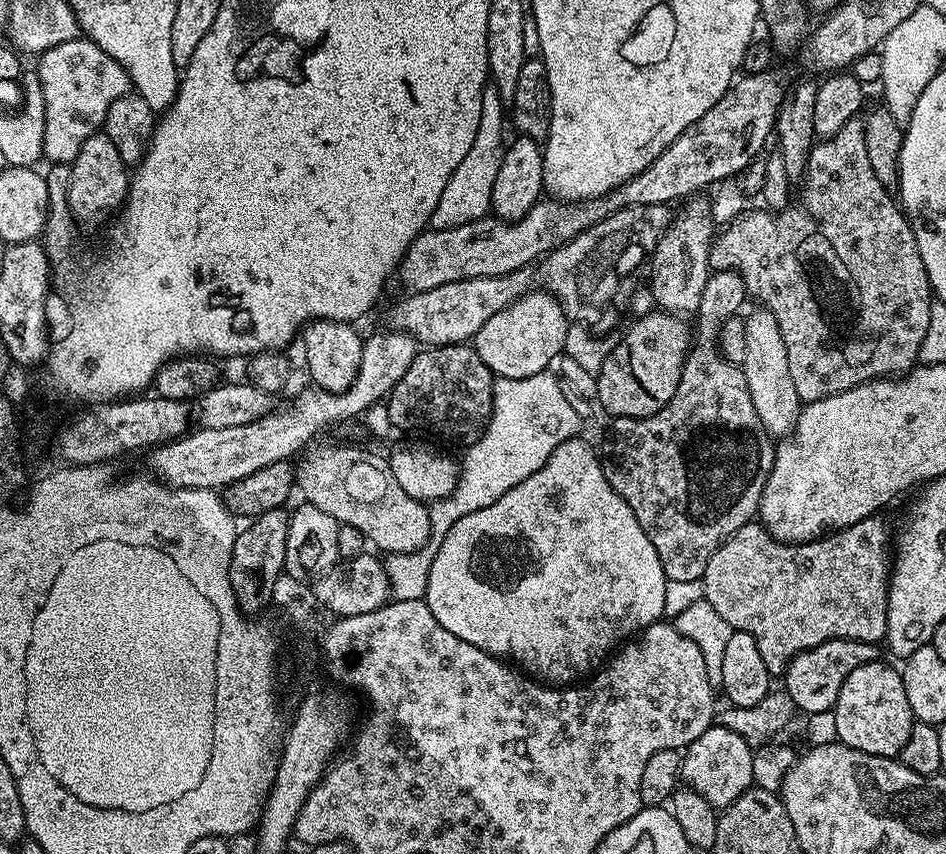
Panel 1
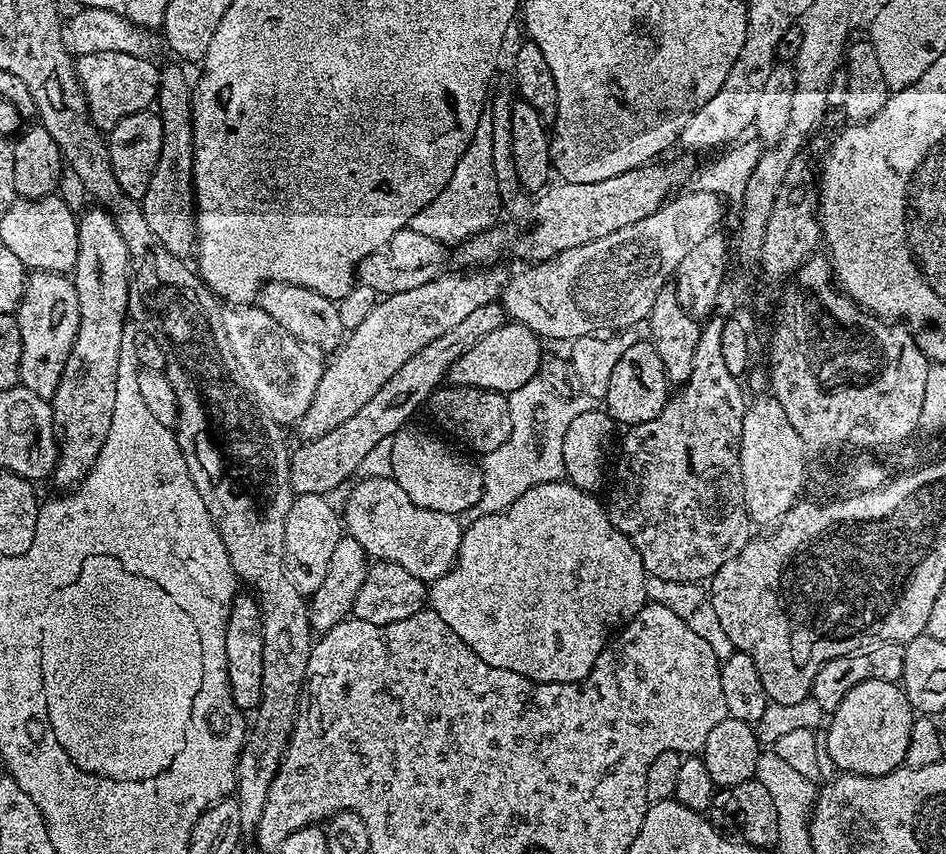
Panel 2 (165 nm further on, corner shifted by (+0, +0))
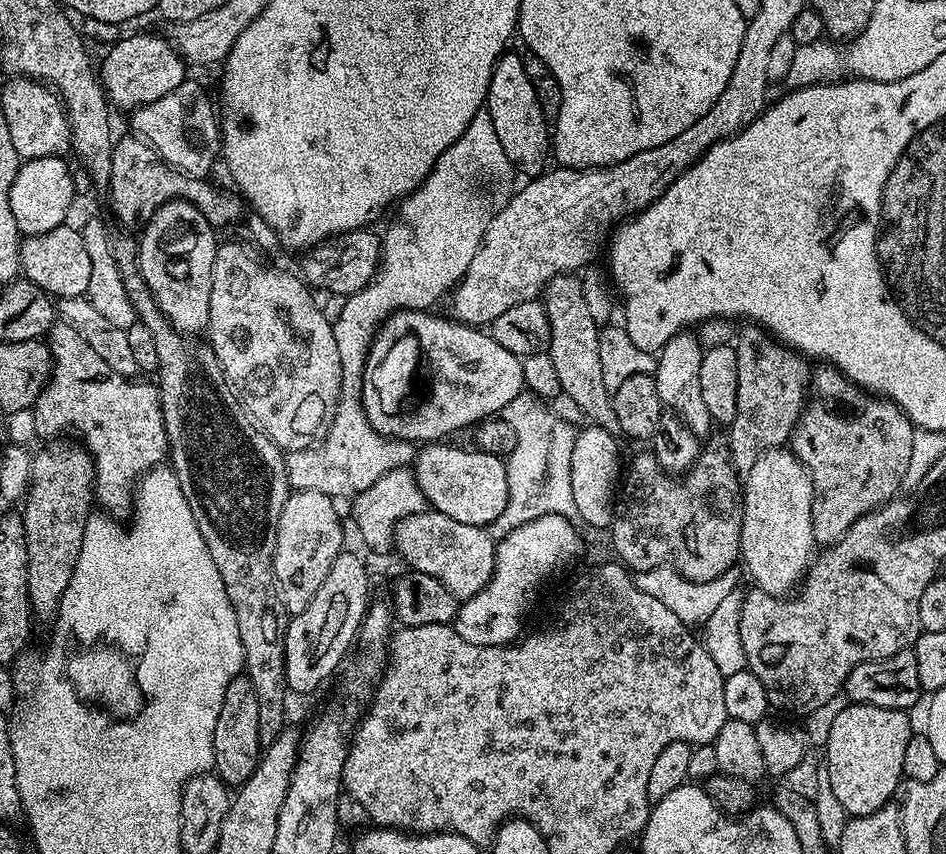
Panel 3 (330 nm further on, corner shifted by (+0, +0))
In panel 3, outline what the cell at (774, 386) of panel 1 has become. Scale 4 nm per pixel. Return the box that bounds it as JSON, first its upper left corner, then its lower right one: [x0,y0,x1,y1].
[740,447,813,597]

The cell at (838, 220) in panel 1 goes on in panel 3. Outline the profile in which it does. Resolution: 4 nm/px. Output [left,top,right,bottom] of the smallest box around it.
[790,366,916,545]

